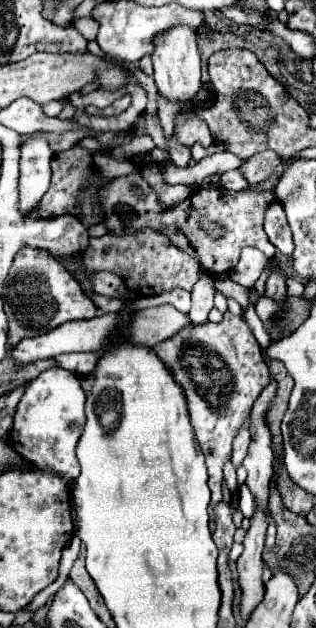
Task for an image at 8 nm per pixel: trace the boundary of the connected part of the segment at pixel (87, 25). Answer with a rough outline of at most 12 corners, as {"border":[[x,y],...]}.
{"border":[[92,16],[76,20],[76,30],[94,40],[98,22]]}

